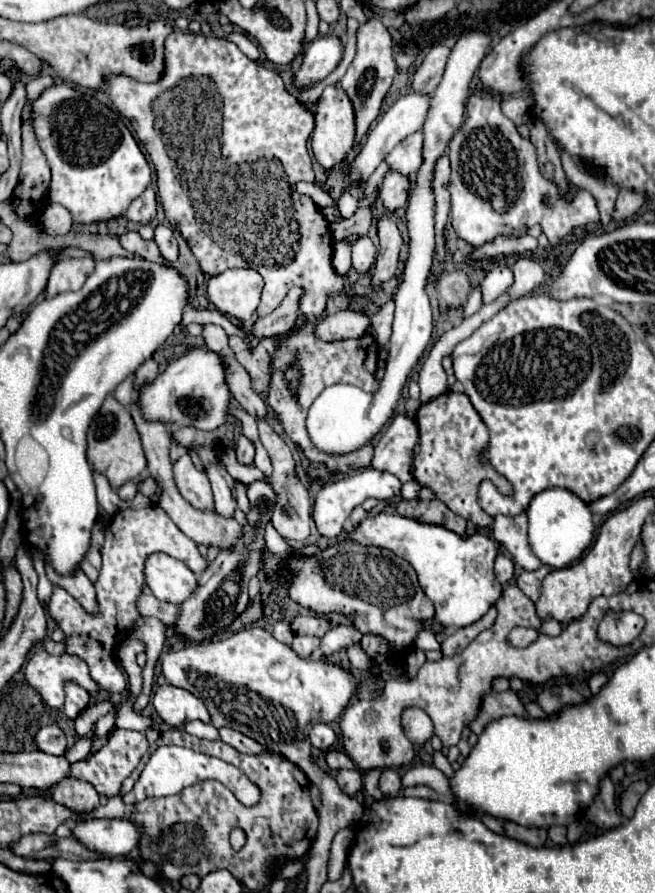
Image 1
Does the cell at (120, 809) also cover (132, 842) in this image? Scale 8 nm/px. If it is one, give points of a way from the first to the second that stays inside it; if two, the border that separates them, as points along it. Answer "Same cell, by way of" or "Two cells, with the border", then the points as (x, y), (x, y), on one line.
Two cells, with the border (82, 819), (88, 820), (95, 818), (129, 818)

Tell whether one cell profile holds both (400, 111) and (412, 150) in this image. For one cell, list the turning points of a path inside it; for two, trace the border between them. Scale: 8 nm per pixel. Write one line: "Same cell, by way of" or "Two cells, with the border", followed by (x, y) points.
Two cells, with the border (385, 160), (388, 153), (406, 139), (408, 135), (413, 135), (422, 130)

